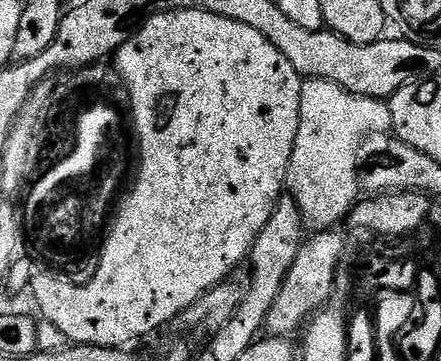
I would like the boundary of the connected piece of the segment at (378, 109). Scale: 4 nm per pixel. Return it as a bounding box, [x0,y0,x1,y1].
[287,79,392,233]

